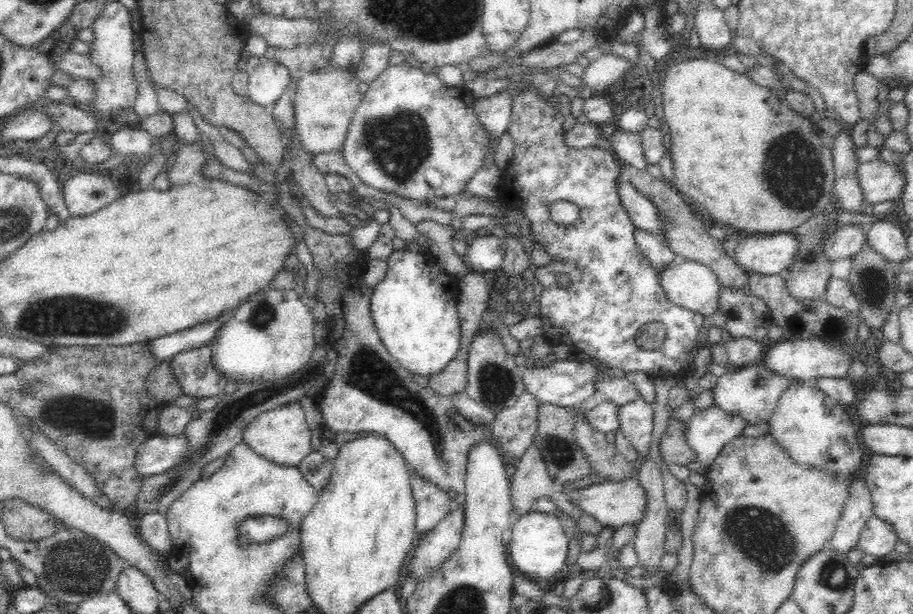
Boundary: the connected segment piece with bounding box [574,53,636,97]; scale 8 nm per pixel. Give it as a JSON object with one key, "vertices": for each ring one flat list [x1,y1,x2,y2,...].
{"vertices":[[611,53,599,54,589,63,585,64,580,84,574,86,577,91,574,97,592,96,598,91,607,90,611,84,626,76,636,66,636,62]]}

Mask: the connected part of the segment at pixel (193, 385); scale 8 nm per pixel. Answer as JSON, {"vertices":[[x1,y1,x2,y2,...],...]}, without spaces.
{"vertices":[[207,345,186,350,171,358,172,372,181,384,183,394,210,398,222,392,227,380,214,367,212,354,212,348]]}

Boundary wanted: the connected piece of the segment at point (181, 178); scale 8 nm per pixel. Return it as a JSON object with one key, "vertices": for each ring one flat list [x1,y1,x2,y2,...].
{"vertices":[[184,143,176,155,175,163,168,168,167,175,170,181,169,187,182,186,195,183,203,178,200,169,204,158,212,156,212,152,202,150,200,145,188,145]]}

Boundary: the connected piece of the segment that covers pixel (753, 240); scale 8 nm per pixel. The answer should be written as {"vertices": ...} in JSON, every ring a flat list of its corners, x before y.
{"vertices":[[792,233,749,235,737,246,733,260,746,271,760,275,781,275,793,263,798,248]]}

